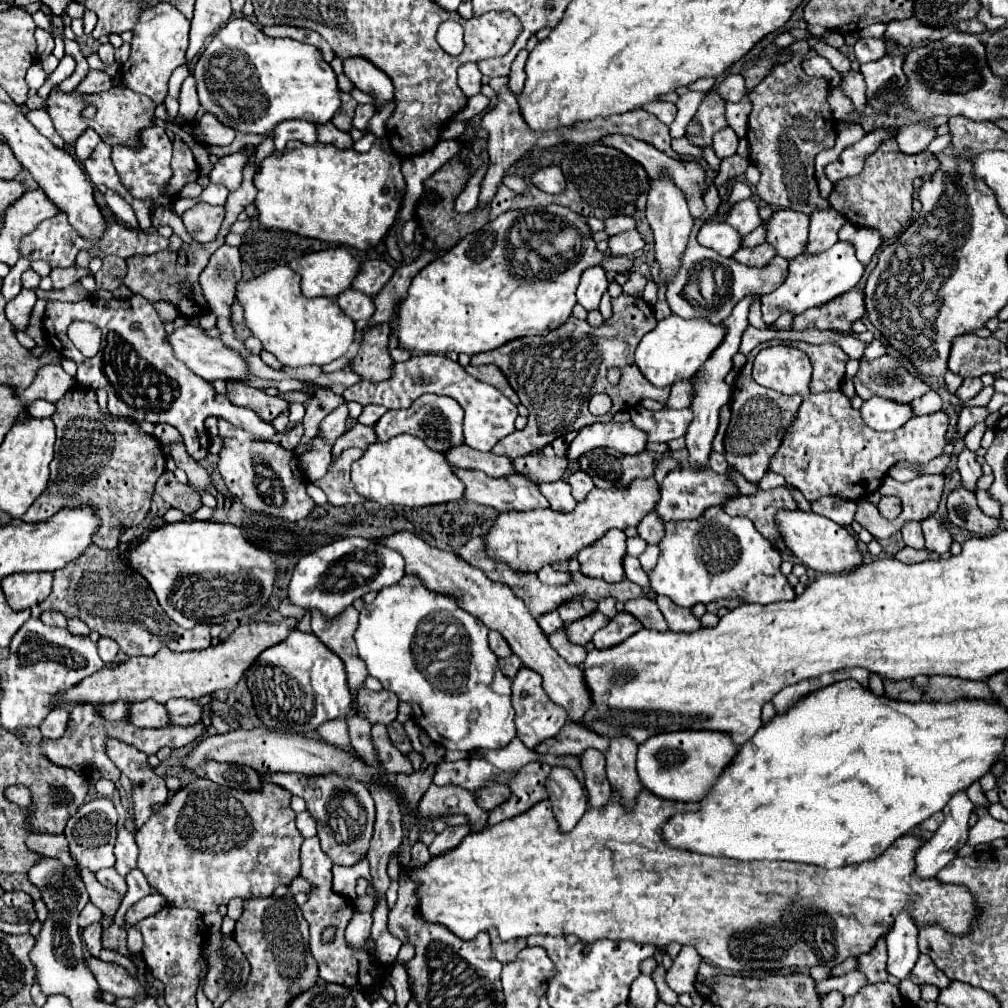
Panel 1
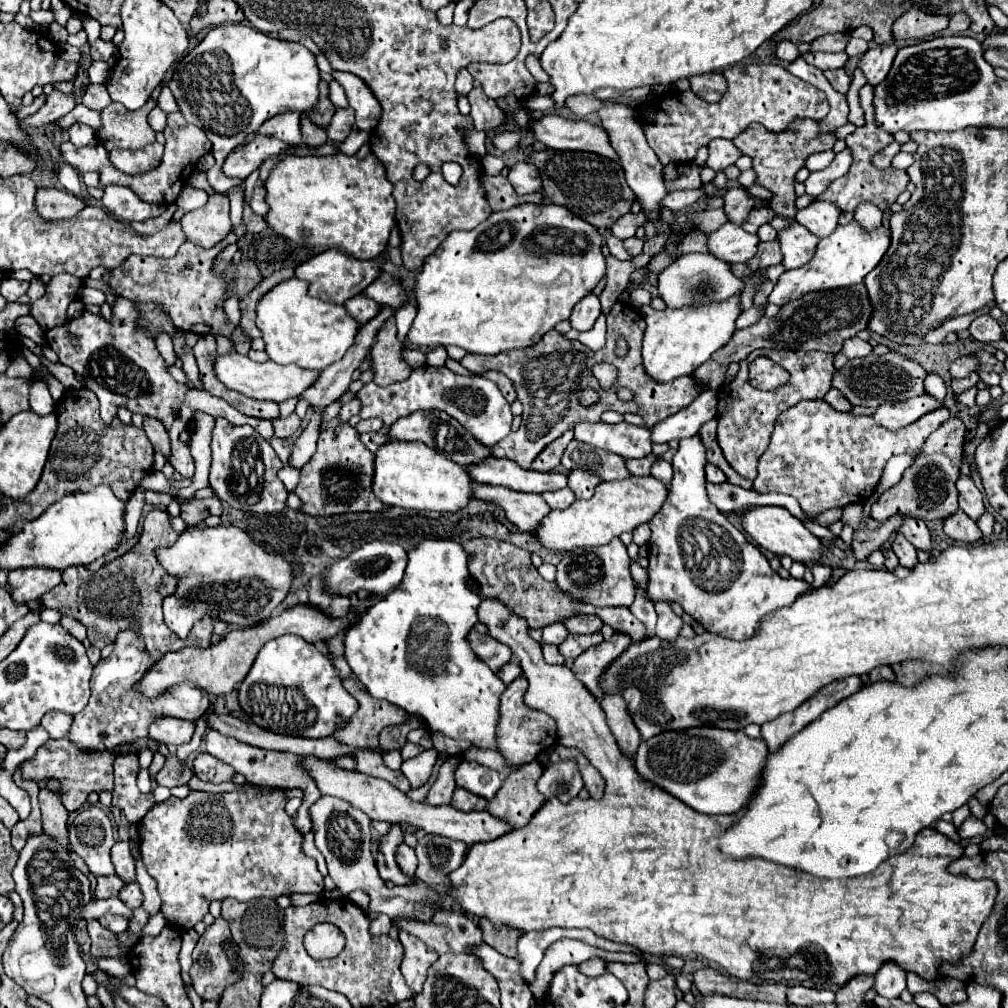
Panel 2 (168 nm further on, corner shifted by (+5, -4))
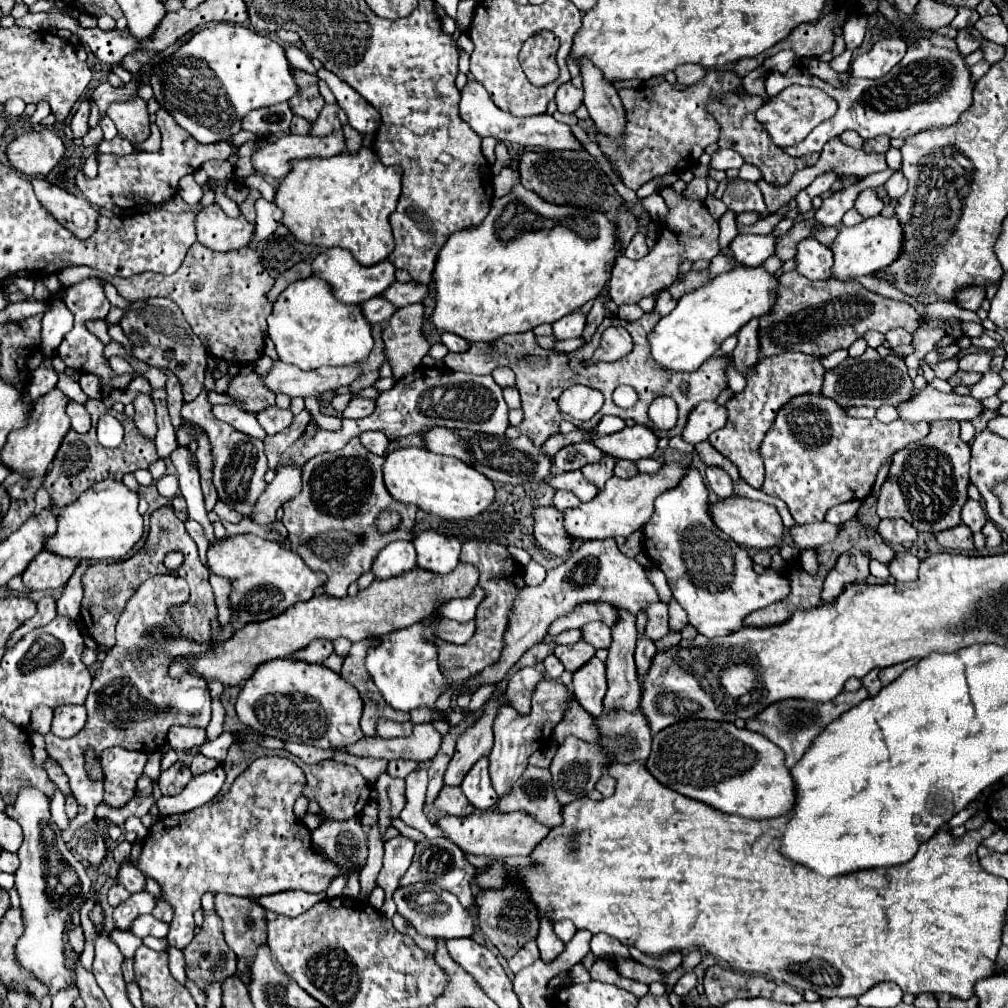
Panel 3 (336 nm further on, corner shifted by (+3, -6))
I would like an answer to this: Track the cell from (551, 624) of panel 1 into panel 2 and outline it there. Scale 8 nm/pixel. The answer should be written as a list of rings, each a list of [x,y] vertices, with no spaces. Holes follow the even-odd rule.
[[[551,623],[543,629],[543,643],[551,643],[551,645],[559,645],[565,641],[565,637],[569,635],[569,631],[565,629],[563,623]]]

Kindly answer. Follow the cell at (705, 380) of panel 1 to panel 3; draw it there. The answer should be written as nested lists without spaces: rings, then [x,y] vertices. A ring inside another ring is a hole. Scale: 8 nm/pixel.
[[[689,465],[685,471],[685,477],[679,481],[677,487],[671,491],[665,491],[655,501],[655,513],[649,519],[649,523],[643,527],[645,533],[645,553],[649,555],[651,563],[657,565],[673,591],[673,597],[679,601],[679,605],[687,611],[689,623],[705,637],[723,637],[731,635],[737,629],[745,627],[743,621],[749,613],[763,609],[771,603],[777,603],[785,599],[791,591],[789,579],[785,575],[757,575],[753,569],[753,559],[749,553],[737,545],[731,537],[725,537],[721,529],[717,529],[711,513],[709,513],[709,489],[701,477],[701,473]]]

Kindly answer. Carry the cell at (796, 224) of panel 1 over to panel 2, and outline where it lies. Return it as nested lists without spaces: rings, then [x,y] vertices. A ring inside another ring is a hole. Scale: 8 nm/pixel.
[[[791,221],[789,229],[779,231],[779,243],[783,251],[783,265],[787,269],[797,269],[813,259],[819,239],[811,235],[803,225]]]

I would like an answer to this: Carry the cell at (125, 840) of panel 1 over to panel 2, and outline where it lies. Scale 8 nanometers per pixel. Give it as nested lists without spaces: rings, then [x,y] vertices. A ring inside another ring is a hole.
[[[117,841],[111,849],[111,857],[113,857],[113,865],[115,865],[117,875],[123,881],[135,881],[135,859],[131,855],[129,843]]]

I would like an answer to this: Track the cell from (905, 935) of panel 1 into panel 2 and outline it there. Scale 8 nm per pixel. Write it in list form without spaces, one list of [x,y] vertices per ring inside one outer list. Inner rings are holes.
[[[887,963],[877,971],[871,989],[875,989],[875,993],[881,997],[895,999],[905,989],[905,973],[899,971],[899,967],[895,967],[895,963]]]

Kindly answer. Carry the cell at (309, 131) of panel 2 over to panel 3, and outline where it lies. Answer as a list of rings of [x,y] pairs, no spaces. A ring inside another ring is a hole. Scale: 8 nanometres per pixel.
[[[293,117],[293,123],[291,123],[291,133],[295,135],[309,135],[309,129],[311,129],[311,123],[305,121],[303,117]]]

